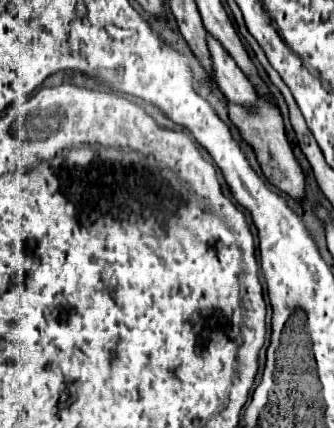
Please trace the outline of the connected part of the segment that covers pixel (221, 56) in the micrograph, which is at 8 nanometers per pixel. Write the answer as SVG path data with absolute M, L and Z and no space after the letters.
M206 32L206 44L210 50L210 60L212 60L212 70L214 70L214 80L218 90L226 96L230 102L240 102L240 104L254 104L256 92L248 78L244 76L242 70L238 70L238 64L234 58L228 56L228 52L222 48L222 44Z

